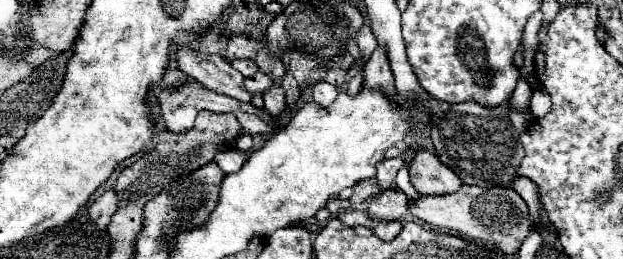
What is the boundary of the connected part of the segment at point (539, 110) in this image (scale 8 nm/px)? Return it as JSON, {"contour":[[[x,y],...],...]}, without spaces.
{"contour":[[[537,90],[531,96],[531,110],[533,110],[535,118],[543,118],[551,110],[551,98],[545,90]]]}

